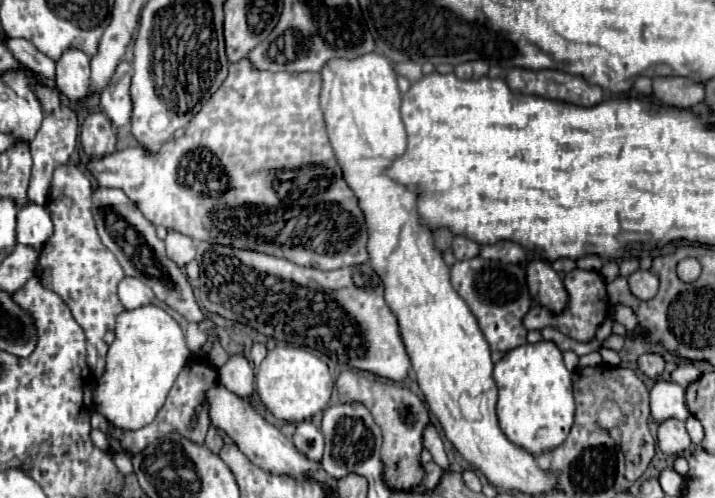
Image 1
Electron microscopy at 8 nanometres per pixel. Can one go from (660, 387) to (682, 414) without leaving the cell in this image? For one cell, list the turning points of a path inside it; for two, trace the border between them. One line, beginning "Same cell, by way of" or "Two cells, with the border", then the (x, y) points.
Same cell, by way of (669, 403)

